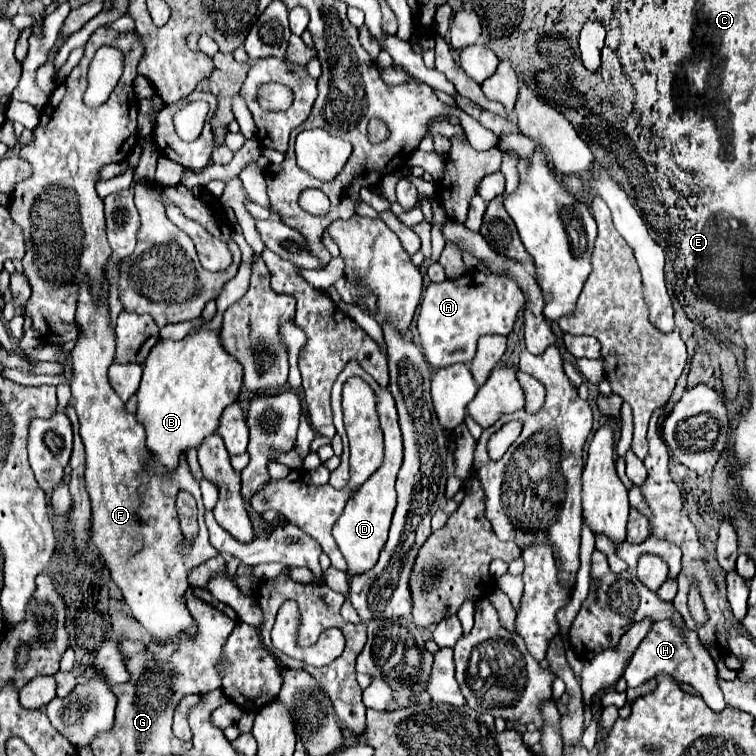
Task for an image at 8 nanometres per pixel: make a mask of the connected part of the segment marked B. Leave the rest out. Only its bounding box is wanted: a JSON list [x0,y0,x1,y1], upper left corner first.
[136,329,242,471]

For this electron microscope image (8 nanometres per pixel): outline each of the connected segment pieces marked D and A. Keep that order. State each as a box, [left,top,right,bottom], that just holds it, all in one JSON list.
[[330,361,402,577],[416,271,524,369]]

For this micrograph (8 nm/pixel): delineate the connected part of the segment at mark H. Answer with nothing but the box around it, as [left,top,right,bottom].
[624,621,726,711]

